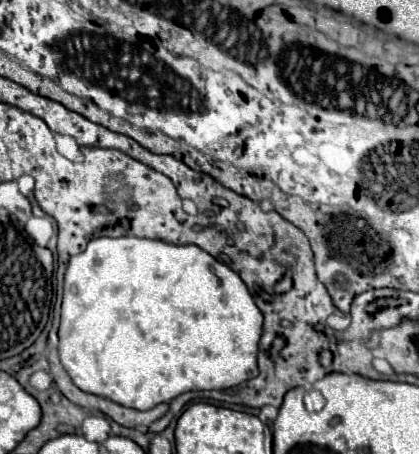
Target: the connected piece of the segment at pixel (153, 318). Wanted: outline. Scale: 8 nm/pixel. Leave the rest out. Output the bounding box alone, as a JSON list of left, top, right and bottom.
[59,237,263,409]

